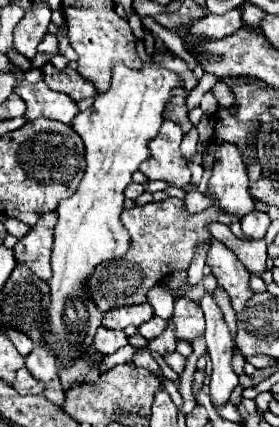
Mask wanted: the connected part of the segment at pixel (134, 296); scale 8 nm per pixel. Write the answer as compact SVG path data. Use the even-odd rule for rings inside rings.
M167 198L163 202L151 202L145 206L133 206L131 210L123 210L123 226L131 234L129 252L121 260L111 260L97 268L97 272L89 278L87 284L89 296L93 296L101 312L125 304L147 302L147 292L169 274L169 266L171 272L189 268L195 256L195 248L199 244L207 244L209 240L207 224L211 222L233 224L239 220L241 218L237 214L221 212L217 204L213 204L201 214L189 214L185 212L183 200L177 198Z

